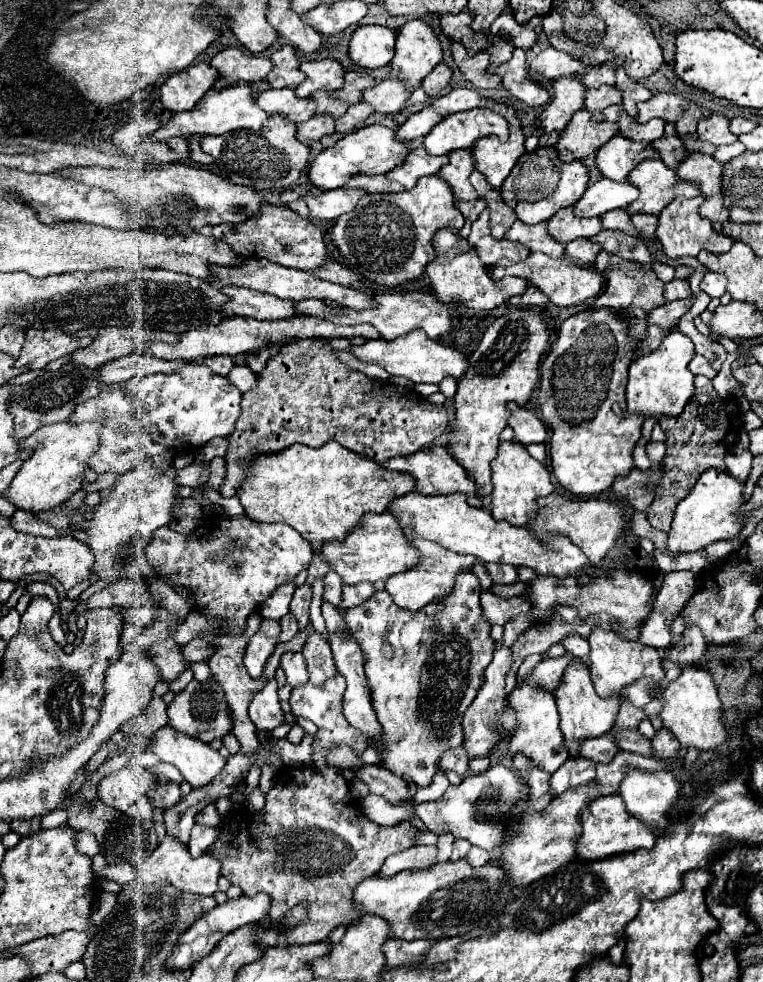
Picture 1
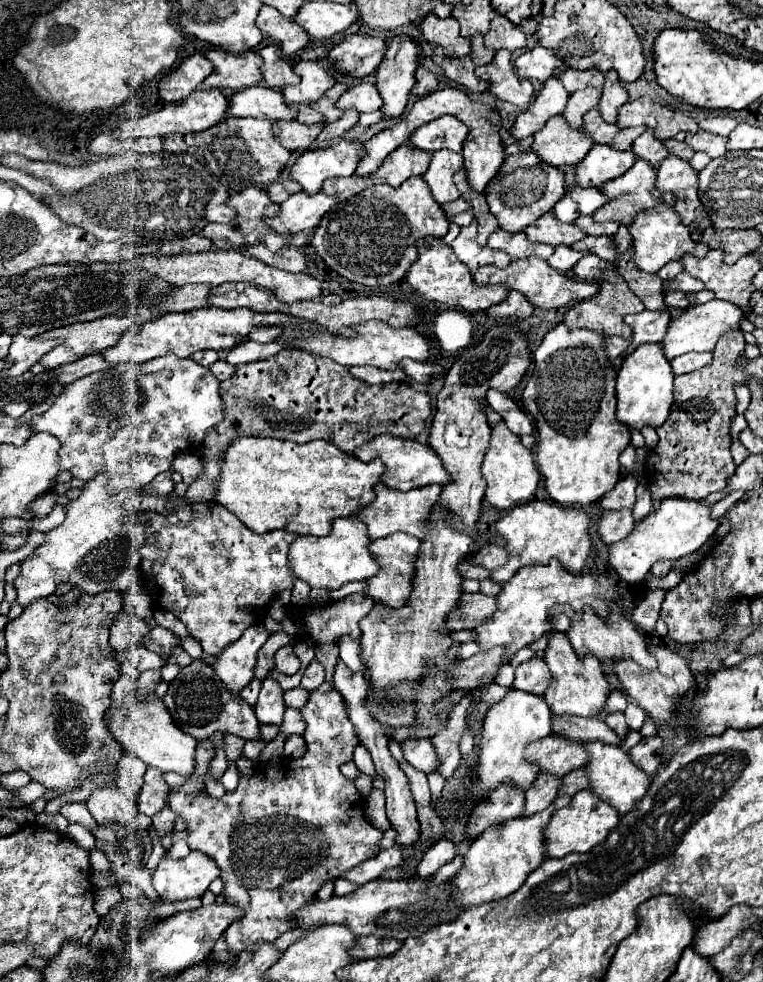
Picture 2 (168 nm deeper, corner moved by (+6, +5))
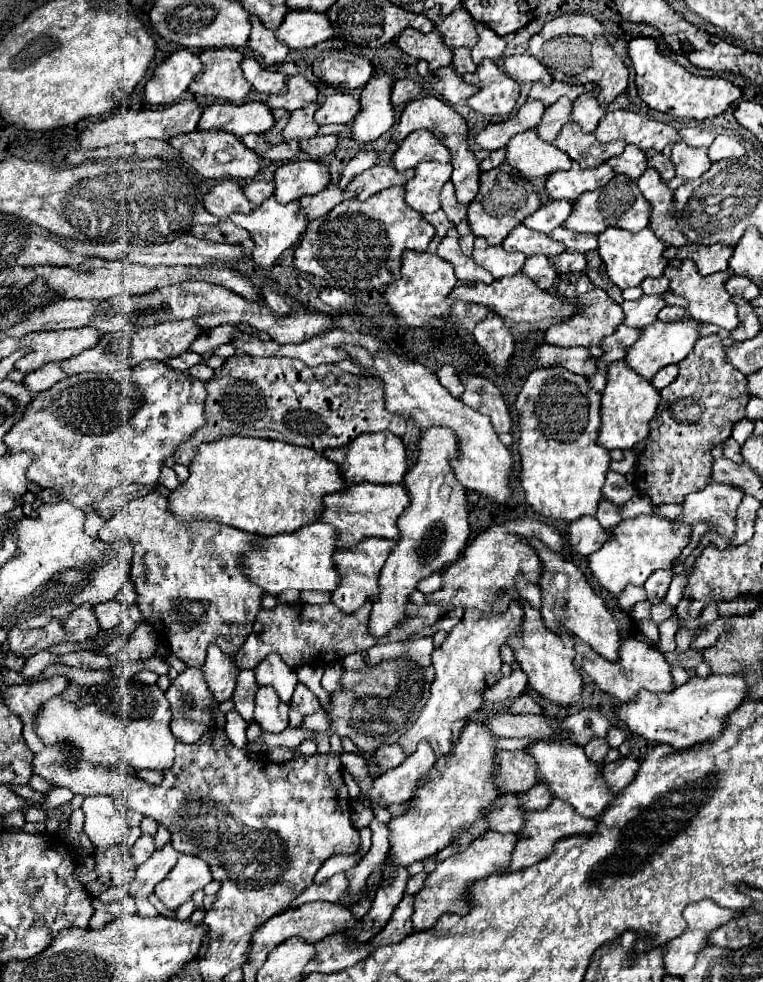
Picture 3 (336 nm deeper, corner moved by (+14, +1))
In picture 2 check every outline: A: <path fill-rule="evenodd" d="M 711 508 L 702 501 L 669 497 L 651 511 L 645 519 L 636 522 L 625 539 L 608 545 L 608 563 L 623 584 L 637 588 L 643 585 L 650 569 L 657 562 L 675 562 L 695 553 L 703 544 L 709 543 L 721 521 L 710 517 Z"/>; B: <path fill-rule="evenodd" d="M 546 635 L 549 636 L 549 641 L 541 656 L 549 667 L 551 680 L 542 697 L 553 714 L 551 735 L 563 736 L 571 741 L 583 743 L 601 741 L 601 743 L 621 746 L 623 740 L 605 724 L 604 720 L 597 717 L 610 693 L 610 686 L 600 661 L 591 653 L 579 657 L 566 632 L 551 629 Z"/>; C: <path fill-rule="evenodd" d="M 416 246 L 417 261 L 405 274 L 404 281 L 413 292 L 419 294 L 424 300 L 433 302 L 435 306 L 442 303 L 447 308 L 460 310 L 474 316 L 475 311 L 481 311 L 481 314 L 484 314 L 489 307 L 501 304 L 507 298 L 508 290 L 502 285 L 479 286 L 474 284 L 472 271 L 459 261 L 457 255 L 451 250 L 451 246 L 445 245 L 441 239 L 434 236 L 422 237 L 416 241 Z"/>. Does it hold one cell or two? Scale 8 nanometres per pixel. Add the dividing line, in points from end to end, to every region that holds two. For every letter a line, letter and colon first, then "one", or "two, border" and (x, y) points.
A: one
B: two, border (553, 716), (575, 715), (596, 716)
C: one

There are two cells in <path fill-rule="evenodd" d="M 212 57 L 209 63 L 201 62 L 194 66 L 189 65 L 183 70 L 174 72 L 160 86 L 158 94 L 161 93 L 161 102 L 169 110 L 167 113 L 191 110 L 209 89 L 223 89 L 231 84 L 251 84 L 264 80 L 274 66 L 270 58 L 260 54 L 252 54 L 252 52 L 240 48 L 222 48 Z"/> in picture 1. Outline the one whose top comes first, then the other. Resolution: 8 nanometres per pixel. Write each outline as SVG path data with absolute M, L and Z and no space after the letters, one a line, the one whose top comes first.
M222 48L212 57L208 64L219 73L214 89L223 89L231 84L259 82L266 78L274 66L270 58L240 48Z
M206 62L189 65L169 75L158 90L163 106L169 110L167 113L191 110L197 101L214 87L218 77L217 69Z

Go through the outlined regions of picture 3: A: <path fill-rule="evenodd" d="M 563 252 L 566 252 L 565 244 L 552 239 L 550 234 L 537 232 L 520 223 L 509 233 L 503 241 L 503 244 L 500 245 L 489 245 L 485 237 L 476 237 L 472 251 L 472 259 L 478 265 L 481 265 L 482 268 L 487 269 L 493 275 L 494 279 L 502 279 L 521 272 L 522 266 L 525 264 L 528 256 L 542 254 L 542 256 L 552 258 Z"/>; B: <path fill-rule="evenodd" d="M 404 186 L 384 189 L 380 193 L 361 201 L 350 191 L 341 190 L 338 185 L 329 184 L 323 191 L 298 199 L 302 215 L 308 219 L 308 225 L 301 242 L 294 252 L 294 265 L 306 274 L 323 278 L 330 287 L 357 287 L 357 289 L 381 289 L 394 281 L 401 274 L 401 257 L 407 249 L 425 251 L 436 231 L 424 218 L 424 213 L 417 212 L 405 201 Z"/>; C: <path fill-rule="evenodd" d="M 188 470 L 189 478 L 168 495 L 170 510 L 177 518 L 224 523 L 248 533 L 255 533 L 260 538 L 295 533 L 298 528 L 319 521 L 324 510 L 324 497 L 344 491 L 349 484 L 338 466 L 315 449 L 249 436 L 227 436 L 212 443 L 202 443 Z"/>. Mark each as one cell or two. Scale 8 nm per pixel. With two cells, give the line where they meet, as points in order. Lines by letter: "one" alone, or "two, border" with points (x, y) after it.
A: two, border (503, 244), (507, 250), (517, 250), (527, 256)
B: two, border (354, 197), (338, 202), (322, 216), (308, 221)
C: one

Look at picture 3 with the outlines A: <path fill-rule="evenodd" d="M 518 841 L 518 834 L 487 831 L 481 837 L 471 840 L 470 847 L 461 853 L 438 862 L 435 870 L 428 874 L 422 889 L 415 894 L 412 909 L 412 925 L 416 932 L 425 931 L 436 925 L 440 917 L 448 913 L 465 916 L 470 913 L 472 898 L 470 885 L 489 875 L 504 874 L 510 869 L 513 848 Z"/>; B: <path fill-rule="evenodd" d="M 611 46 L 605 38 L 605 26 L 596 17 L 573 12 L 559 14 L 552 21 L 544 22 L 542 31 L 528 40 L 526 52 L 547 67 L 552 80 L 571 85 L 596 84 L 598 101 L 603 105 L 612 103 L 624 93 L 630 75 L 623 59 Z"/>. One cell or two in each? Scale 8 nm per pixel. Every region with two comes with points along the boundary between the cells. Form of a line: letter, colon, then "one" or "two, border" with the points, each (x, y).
A: one
B: one

